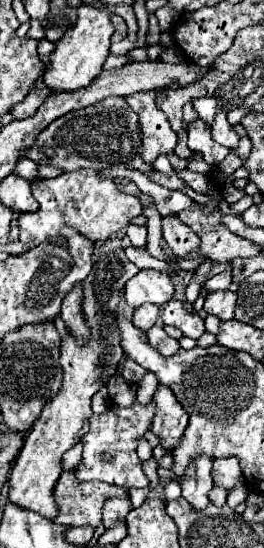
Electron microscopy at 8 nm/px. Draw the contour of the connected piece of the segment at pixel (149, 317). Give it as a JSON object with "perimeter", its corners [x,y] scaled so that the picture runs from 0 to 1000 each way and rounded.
{"perimeter":[[[545,555],[545,558],[515,562],[508,577],[500,577],[508,595],[530,599],[530,602],[545,602],[545,606],[561,606],[591,591],[591,584],[598,584],[598,566],[606,562],[583,558],[583,555]]]}

